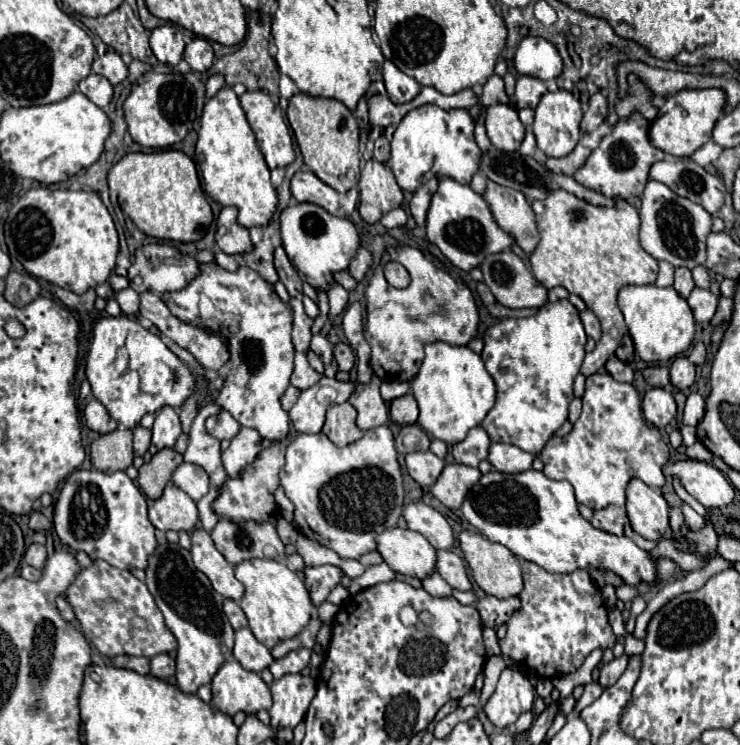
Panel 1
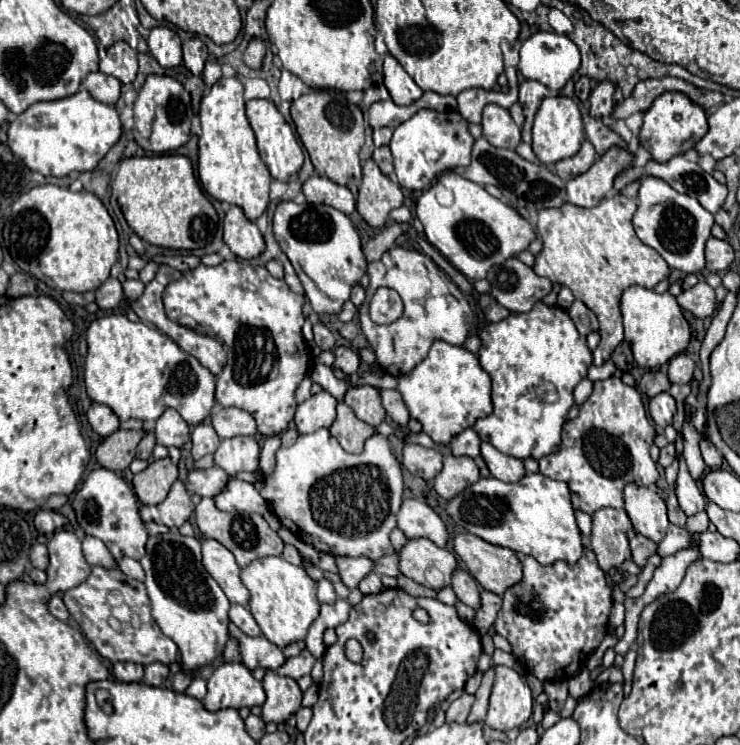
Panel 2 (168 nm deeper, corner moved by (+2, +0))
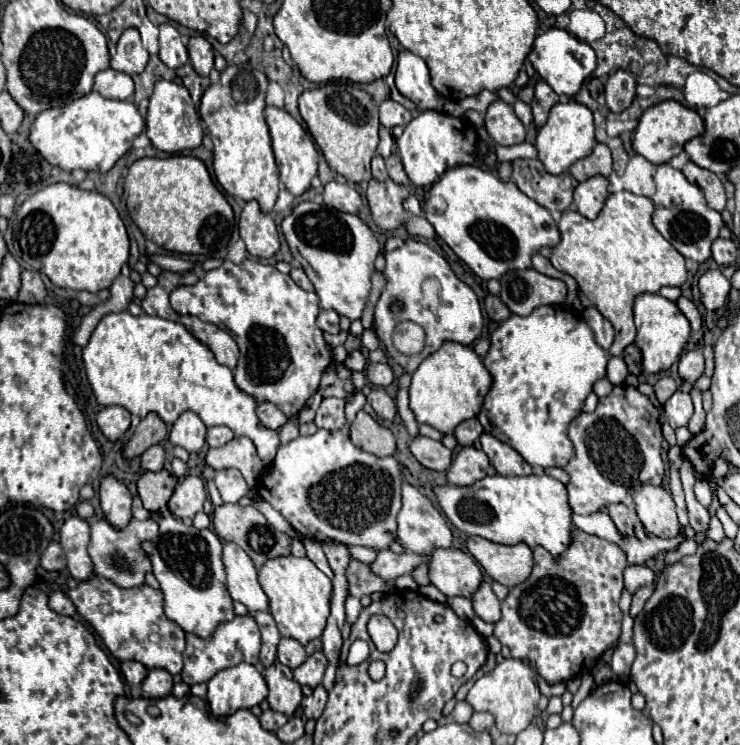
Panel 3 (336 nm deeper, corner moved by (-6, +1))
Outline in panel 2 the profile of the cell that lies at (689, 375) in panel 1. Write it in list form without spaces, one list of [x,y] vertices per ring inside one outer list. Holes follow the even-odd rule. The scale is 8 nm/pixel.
[[[680,353],[676,357],[670,359],[670,367],[668,367],[668,377],[672,383],[678,383],[678,385],[686,385],[692,381],[692,371],[694,371],[694,361]]]

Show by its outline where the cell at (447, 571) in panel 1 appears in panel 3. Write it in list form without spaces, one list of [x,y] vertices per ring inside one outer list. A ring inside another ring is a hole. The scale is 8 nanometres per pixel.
[[[484,582],[478,588],[478,592],[472,596],[472,604],[474,604],[478,618],[482,618],[484,622],[496,624],[500,620],[500,600],[496,598],[488,582]]]

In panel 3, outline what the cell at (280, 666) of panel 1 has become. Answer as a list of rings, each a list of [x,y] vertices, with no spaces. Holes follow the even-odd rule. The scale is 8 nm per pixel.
[[[314,652],[302,666],[298,666],[294,670],[294,680],[302,686],[310,686],[310,688],[316,688],[320,682],[322,682],[322,676],[324,676],[324,670],[326,670],[326,656],[322,652]]]

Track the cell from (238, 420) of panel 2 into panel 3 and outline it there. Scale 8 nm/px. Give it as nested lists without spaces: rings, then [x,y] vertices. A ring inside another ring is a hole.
[[[262,402],[258,406],[258,418],[262,420],[262,424],[266,424],[266,428],[282,428],[286,424],[286,414],[276,406],[276,404],[270,404],[270,402]]]

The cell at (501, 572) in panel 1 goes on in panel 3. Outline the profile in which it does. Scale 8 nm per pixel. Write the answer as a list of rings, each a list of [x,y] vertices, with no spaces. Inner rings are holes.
[[[470,536],[466,546],[484,572],[508,588],[514,588],[514,584],[526,580],[532,572],[532,550],[522,542],[514,546],[502,546],[480,536]]]

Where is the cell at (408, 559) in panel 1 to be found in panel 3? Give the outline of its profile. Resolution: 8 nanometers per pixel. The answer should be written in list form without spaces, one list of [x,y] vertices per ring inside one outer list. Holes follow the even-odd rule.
[[[456,548],[434,550],[428,570],[430,582],[446,596],[472,598],[482,584],[482,570],[478,562]]]

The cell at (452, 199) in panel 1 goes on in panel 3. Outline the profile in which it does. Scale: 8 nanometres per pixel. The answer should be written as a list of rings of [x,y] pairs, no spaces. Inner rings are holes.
[[[464,164],[450,168],[442,174],[440,180],[432,184],[432,188],[426,192],[422,202],[424,216],[434,226],[438,236],[458,254],[462,262],[466,262],[476,276],[482,280],[500,278],[506,272],[514,270],[526,270],[530,268],[530,258],[542,248],[550,246],[554,248],[560,242],[560,230],[552,218],[552,214],[530,200],[524,192],[518,190],[514,182],[500,180],[492,170],[484,170],[480,166]]]

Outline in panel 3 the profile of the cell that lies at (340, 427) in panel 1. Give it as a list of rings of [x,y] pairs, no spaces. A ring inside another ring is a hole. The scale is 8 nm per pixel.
[[[360,410],[350,428],[350,440],[356,448],[370,452],[374,456],[394,456],[396,440],[388,428],[378,424],[368,412]]]

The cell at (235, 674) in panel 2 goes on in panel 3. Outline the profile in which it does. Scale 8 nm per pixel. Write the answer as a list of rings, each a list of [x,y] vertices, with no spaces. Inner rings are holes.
[[[236,664],[216,672],[208,680],[208,706],[214,716],[230,716],[236,710],[252,708],[268,696],[266,682],[256,666]]]

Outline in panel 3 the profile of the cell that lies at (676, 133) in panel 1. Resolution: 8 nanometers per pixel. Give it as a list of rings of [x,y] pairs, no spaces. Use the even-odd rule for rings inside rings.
[[[666,100],[656,106],[650,106],[638,118],[638,126],[632,134],[632,148],[636,154],[644,156],[648,162],[658,166],[658,164],[668,162],[672,156],[680,154],[682,144],[686,144],[690,136],[698,136],[698,132],[702,132],[702,118],[698,116],[698,112],[688,106],[682,106],[676,100]]]

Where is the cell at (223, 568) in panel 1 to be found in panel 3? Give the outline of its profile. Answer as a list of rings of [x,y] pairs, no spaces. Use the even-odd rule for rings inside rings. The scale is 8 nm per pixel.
[[[234,542],[224,544],[224,566],[228,574],[228,592],[232,600],[242,602],[250,612],[268,610],[268,596],[264,594],[252,558]]]

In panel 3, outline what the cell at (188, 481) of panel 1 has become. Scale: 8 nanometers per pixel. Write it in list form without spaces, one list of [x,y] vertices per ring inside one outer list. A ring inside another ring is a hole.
[[[226,468],[226,470],[218,470],[214,476],[216,488],[220,490],[220,496],[224,502],[238,502],[240,498],[244,498],[248,494],[248,486],[242,480],[242,474],[234,468]]]

